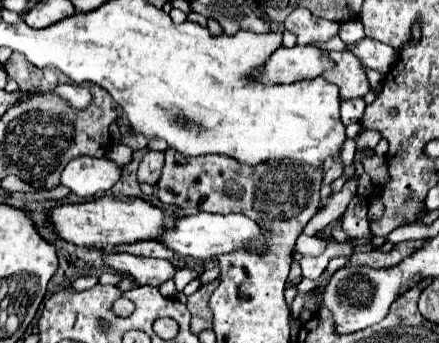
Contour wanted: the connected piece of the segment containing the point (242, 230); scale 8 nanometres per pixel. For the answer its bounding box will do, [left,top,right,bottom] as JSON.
[157,212,267,260]

